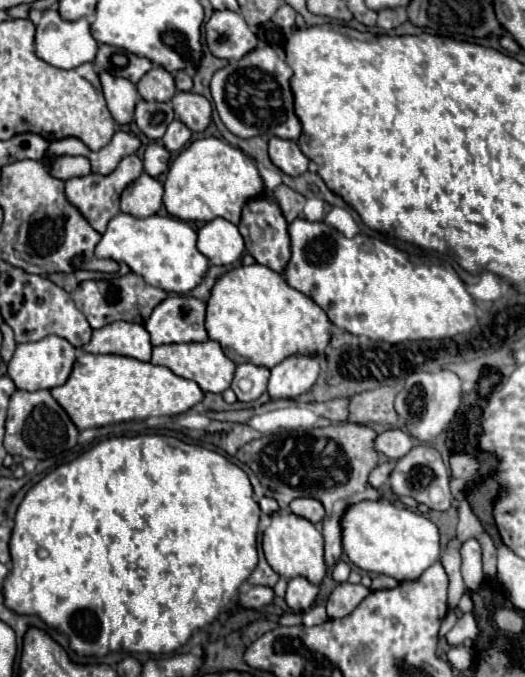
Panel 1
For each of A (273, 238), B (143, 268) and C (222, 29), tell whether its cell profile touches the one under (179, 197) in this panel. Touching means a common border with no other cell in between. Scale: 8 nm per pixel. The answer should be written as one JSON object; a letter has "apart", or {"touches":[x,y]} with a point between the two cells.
{"A":{"touches":[247,203]},"B":{"touches":[178,218]},"C":"apart"}

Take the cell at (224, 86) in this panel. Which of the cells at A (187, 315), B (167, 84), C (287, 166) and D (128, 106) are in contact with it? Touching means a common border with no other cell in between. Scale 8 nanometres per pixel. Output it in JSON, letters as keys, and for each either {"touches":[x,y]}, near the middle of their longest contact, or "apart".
{"A":"apart","B":"apart","C":{"touches":[283,138]},"D":"apart"}

